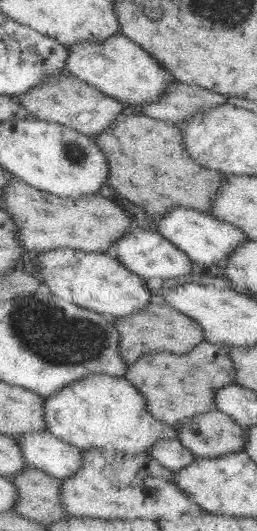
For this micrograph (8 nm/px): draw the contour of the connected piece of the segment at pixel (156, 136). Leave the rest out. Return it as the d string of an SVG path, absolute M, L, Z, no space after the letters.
M121 113L109 129L92 135L109 161L108 188L153 215L164 215L175 207L210 213L213 200L227 177L224 172L202 167L187 152L183 131L177 124L140 113Z

